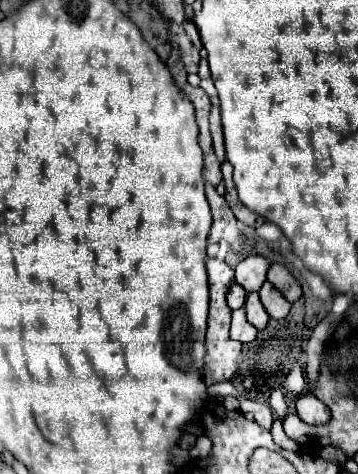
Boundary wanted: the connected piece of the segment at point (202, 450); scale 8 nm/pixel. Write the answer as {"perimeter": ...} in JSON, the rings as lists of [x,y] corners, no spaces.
{"perimeter":[[[201,435],[198,442],[190,448],[192,458],[204,458],[204,456],[208,456],[208,452],[210,452],[210,440],[206,438],[206,435]]]}

